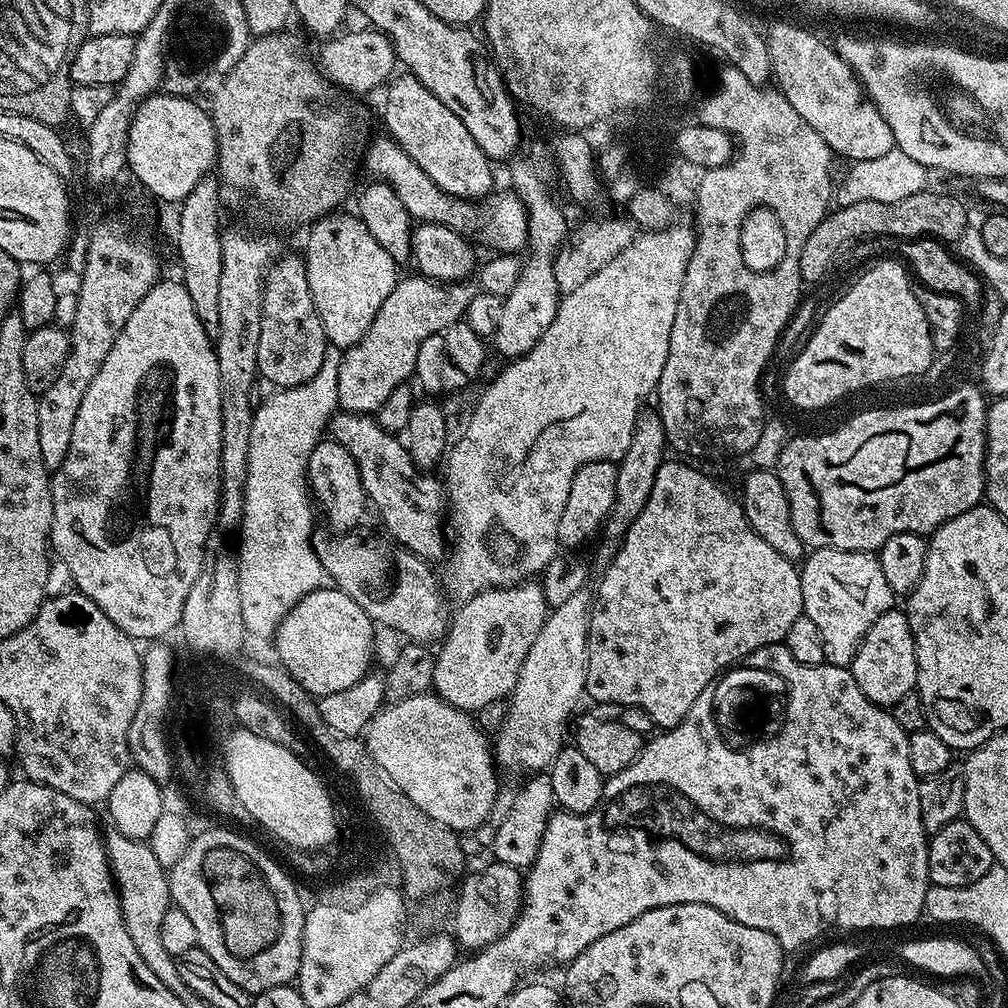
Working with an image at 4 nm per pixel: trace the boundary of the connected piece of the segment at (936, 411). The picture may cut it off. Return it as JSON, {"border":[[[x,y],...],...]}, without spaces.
{"border":[[[956,388],[941,400],[908,404],[905,408],[868,408],[850,417],[841,428],[821,436],[793,435],[774,471],[786,490],[790,518],[800,541],[812,550],[837,548],[875,553],[894,534],[930,534],[950,518],[977,507],[985,499],[986,396],[976,388]]]}

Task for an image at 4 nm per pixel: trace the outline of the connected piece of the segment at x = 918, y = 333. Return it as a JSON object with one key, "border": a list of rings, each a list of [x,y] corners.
{"border":[[[899,259],[880,260],[873,268],[868,268],[828,309],[824,312],[824,317],[820,320],[820,325],[812,332],[812,337],[804,344],[804,349],[792,360],[792,365],[783,373],[783,399],[789,400],[796,408],[824,408],[831,400],[836,400],[839,396],[844,396],[847,392],[856,392],[859,388],[864,388],[867,384],[880,384],[883,380],[900,380],[903,376],[923,377],[924,372],[930,366],[934,349],[932,339],[930,338],[930,326],[926,322],[926,314],[922,314],[922,306],[916,297],[916,288],[914,287],[913,277],[909,269],[905,267]]]}

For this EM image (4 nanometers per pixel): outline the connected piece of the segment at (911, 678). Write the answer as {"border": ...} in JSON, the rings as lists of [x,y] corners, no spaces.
{"border":[[[894,606],[860,640],[856,647],[856,657],[852,659],[850,671],[854,682],[858,682],[858,690],[870,698],[870,702],[881,708],[891,709],[907,692],[916,687],[916,651],[914,638],[910,630],[907,611]]]}

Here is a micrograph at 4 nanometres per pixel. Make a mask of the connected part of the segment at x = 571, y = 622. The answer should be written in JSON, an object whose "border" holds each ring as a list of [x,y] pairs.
{"border":[[[587,587],[578,590],[562,606],[549,611],[538,638],[534,638],[534,646],[530,646],[530,654],[522,662],[504,720],[494,736],[494,759],[503,771],[505,768],[523,774],[543,773],[551,769],[554,758],[565,748],[564,735],[567,732],[569,735],[576,703],[586,696],[588,617],[593,599]]]}

